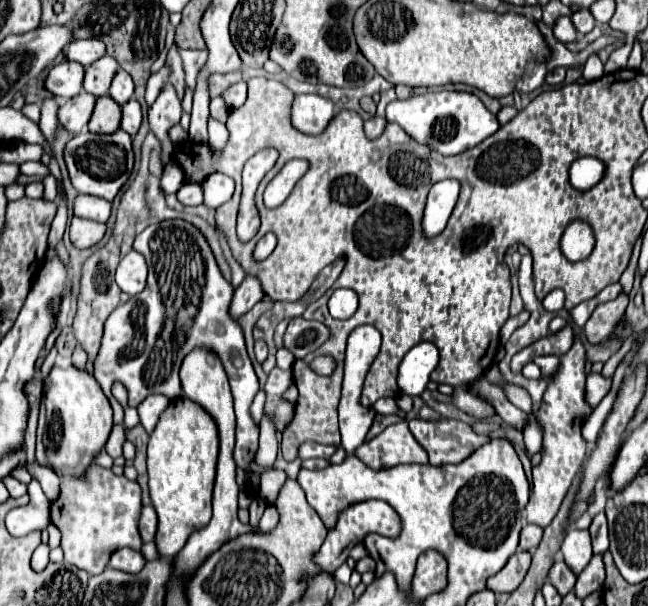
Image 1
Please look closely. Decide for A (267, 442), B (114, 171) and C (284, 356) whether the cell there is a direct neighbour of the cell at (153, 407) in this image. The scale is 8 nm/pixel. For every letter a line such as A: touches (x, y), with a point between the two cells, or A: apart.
A: apart
B: apart
C: apart

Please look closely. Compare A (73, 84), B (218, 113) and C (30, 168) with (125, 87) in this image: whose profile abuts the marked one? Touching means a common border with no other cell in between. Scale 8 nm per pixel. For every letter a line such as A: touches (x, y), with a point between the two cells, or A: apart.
A: apart
B: apart
C: apart

